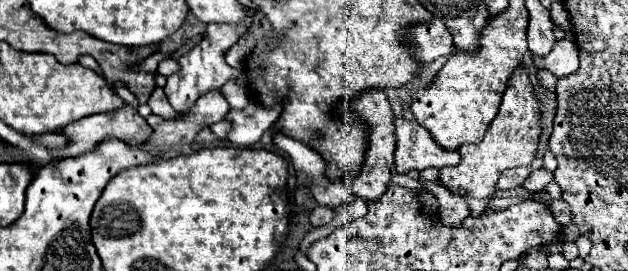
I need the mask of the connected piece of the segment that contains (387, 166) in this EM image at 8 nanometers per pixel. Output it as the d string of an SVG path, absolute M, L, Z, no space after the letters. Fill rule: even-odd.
M368 90L364 92L358 100L352 102L352 112L362 118L364 122L368 122L370 128L370 144L366 150L366 162L362 166L362 172L352 180L352 194L372 202L372 200L380 200L380 196L386 192L392 176L396 174L394 170L394 148L396 148L396 134L394 134L394 114L392 108L388 104L388 98L382 90Z

